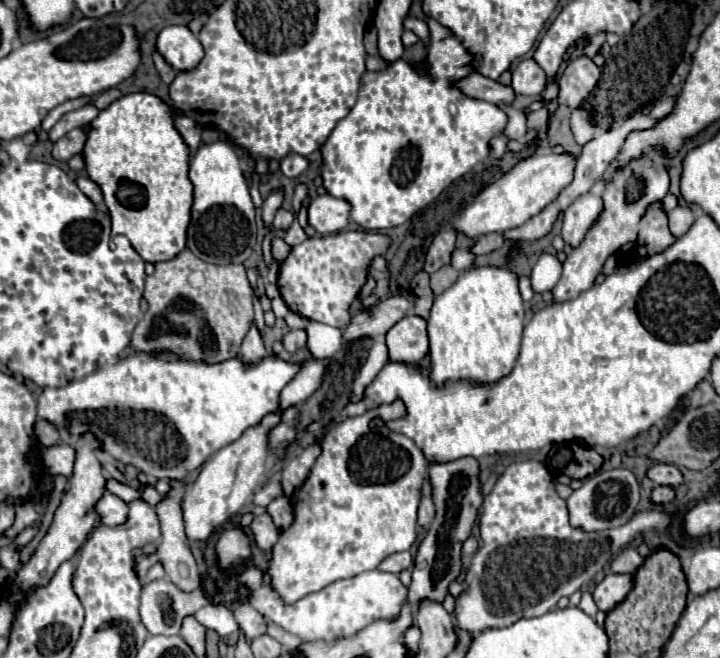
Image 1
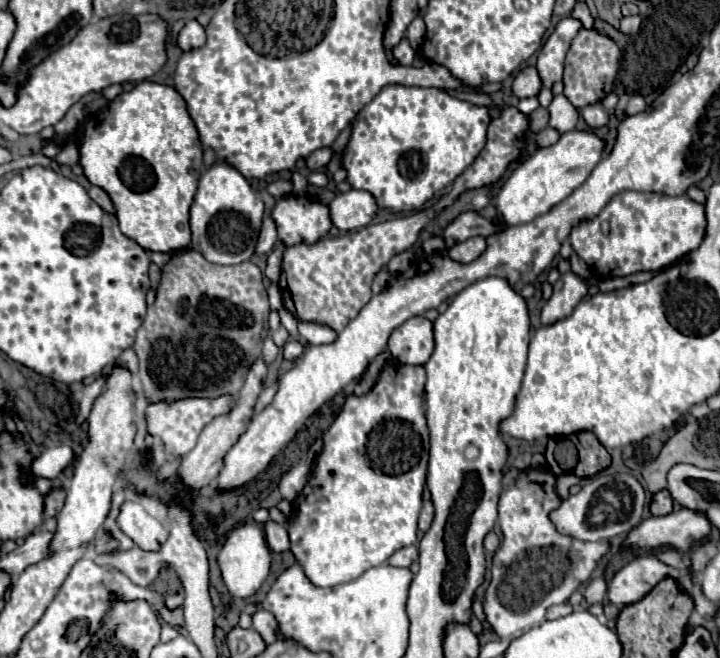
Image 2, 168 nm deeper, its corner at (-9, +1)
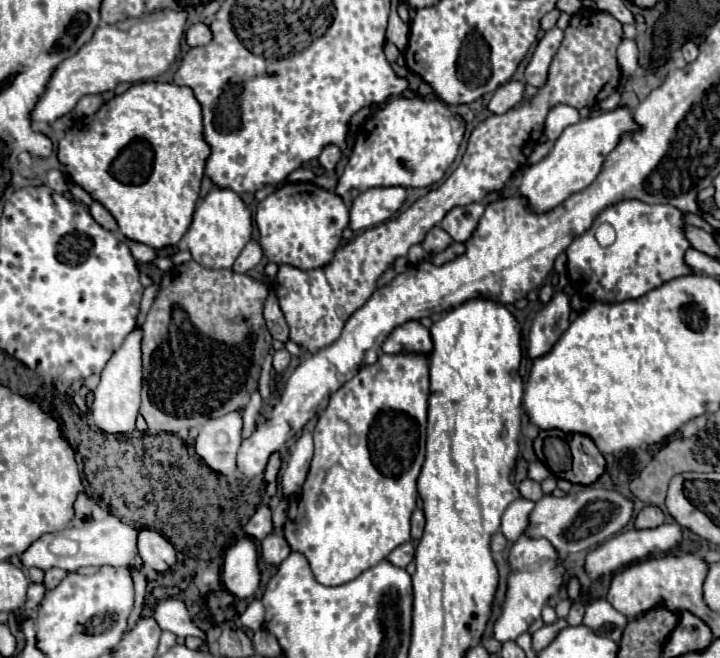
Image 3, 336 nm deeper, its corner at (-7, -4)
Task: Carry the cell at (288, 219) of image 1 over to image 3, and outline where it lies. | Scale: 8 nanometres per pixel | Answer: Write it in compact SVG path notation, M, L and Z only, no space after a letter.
M286 183L284 187L270 193L264 201L260 201L256 209L256 225L260 229L260 245L268 261L276 265L288 263L300 269L314 269L326 265L332 259L340 243L342 231L348 227L348 207L338 195L316 187L314 183Z

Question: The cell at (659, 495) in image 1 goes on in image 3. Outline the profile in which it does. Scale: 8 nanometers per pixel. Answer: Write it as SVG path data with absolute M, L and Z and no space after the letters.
M644 507L636 515L636 527L638 529L652 529L664 523L664 513L658 507Z

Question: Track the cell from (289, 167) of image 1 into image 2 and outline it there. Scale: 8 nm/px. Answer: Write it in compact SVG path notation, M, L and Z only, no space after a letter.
M322 148L322 150L316 150L306 162L308 162L308 168L312 170L324 170L330 158L332 158L332 148Z

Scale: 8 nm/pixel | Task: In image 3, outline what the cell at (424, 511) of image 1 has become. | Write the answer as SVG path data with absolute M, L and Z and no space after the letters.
M416 509L412 515L412 539L420 539L424 531L424 513L422 509Z

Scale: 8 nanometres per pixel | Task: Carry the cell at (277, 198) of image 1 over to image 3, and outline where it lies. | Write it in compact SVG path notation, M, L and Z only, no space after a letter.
M250 241L250 243L242 249L242 253L240 253L240 257L236 259L236 263L234 263L232 269L238 271L238 273L246 273L246 271L250 271L252 267L256 267L262 257L264 257L264 253L262 253L260 243L258 243L258 241Z

